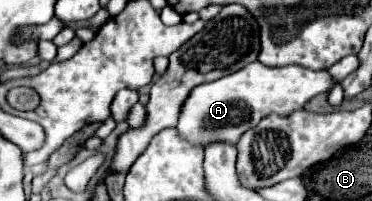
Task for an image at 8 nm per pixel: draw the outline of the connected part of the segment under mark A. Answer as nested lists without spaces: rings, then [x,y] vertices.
[[[252,62],[230,76],[196,86],[182,106],[176,128],[182,138],[192,144],[206,146],[214,140],[238,142],[248,128],[256,126],[268,114],[274,112],[278,116],[290,116],[292,112],[302,110],[314,96],[330,92],[334,84],[336,80],[328,74],[328,70],[310,70],[304,66],[268,68],[260,62]]]

